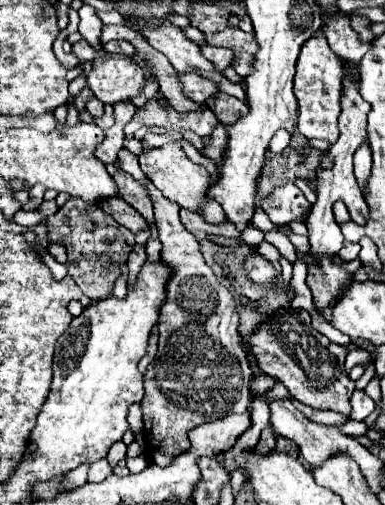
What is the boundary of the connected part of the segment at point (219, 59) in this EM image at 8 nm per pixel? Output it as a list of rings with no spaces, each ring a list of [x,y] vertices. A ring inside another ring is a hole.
[[[202,46],[200,50],[202,50],[204,58],[210,60],[218,72],[224,72],[224,68],[228,68],[228,64],[232,62],[232,56],[234,56],[234,54],[230,54],[230,50],[218,50],[214,46]]]

